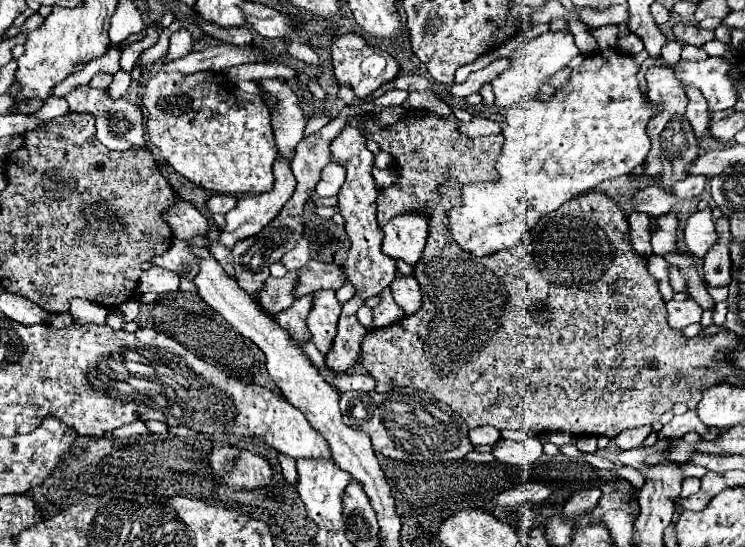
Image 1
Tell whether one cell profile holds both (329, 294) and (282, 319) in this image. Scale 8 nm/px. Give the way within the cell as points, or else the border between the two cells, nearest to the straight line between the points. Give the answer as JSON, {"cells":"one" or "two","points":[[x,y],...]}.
{"cells":"two","points":[[311,294],[312,309],[310,309],[310,312],[307,316],[307,326],[312,334],[311,342]]}

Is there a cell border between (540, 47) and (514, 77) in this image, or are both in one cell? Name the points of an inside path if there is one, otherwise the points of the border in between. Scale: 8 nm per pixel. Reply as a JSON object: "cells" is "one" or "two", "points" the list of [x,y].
{"cells":"one","points":[[525,76]]}

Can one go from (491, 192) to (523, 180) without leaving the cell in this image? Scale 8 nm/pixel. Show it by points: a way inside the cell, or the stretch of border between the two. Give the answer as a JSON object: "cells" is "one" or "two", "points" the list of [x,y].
{"cells":"one","points":[[507,191]]}

